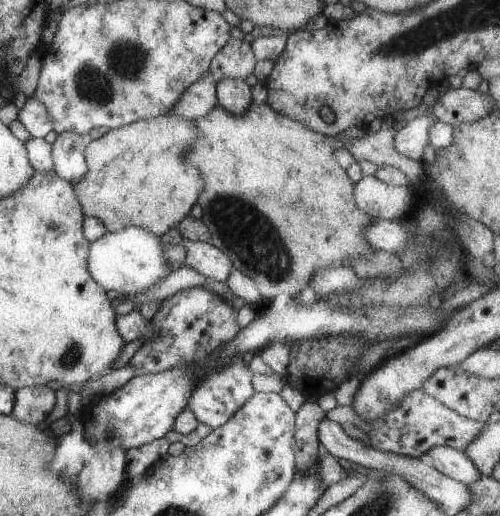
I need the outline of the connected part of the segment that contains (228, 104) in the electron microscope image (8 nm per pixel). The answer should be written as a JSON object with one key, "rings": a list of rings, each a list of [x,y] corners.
{"rings":[[[225,78],[216,84],[216,96],[219,106],[223,106],[231,116],[247,114],[253,101],[252,89],[245,80]]]}

